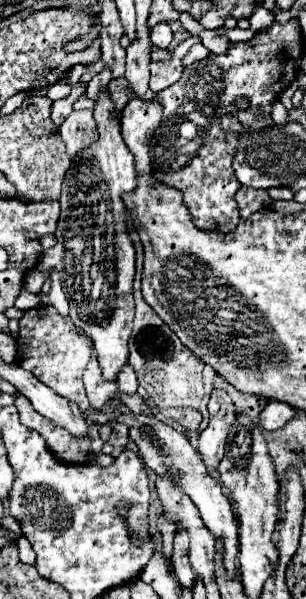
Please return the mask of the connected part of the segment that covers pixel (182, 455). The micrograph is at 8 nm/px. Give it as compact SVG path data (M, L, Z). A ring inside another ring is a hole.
M120 415L118 421L126 423L130 429L130 437L136 443L140 457L144 459L144 465L148 469L152 469L156 475L168 475L176 487L180 487L190 499L192 503L198 507L200 517L206 525L206 529L214 535L214 539L222 539L224 541L224 569L228 573L228 577L238 577L238 565L236 565L236 557L238 557L238 525L232 513L232 505L228 501L228 497L222 491L222 485L210 477L208 469L204 469L204 461L200 461L200 453L190 445L190 441L174 431L170 425L162 423L160 419L152 417L152 415Z

